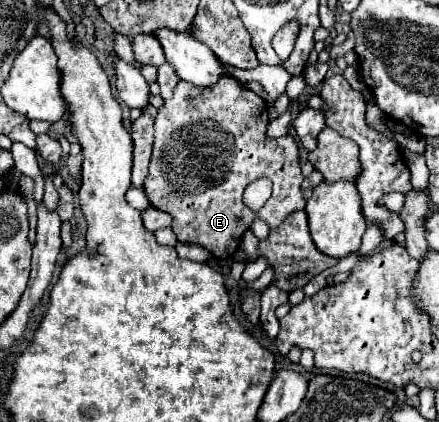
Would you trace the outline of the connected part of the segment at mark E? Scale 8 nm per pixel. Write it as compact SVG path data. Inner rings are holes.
M221 78L219 84L211 88L199 88L183 80L175 86L173 98L165 100L165 106L159 110L155 118L155 146L149 176L145 180L145 194L155 208L169 212L175 218L173 232L179 242L199 244L207 248L211 254L215 254L215 258L219 260L233 256L239 250L243 234L251 228L255 220L255 212L243 204L243 192L251 182L259 178L269 178L273 182L271 198L257 212L257 218L265 220L271 230L285 222L285 218L295 210L305 208L305 200L299 190L303 182L299 146L295 138L289 134L269 138L267 126L269 112L265 100L235 78ZM187 96L195 96L195 108L189 108L185 100Z

